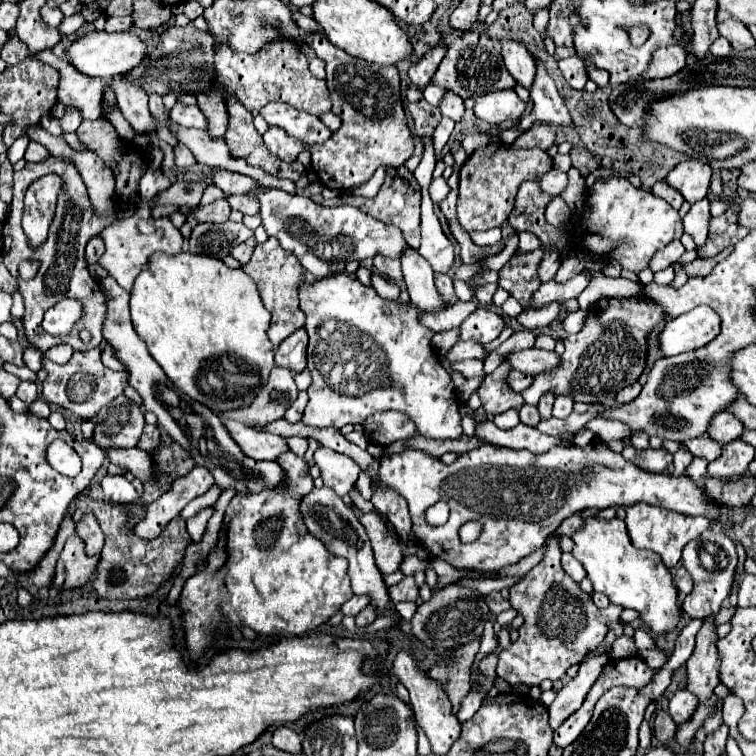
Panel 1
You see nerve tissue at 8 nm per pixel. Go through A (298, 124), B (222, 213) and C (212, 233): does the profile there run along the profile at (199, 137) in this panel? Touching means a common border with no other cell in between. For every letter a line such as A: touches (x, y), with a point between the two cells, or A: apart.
A: apart
B: apart
C: apart

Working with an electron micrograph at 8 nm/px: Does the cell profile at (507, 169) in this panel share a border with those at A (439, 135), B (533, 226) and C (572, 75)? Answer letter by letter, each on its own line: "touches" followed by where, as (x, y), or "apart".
A: apart
B: touches (516, 195)
C: apart

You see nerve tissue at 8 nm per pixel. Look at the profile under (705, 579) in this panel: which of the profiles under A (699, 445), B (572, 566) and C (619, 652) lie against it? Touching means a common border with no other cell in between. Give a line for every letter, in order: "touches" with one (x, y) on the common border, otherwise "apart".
A: apart
B: apart
C: apart

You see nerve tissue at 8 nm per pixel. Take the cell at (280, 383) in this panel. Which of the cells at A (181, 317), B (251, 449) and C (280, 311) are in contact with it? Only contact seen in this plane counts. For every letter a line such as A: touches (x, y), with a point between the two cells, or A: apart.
A: touches (254, 395)
B: touches (242, 423)
C: apart

